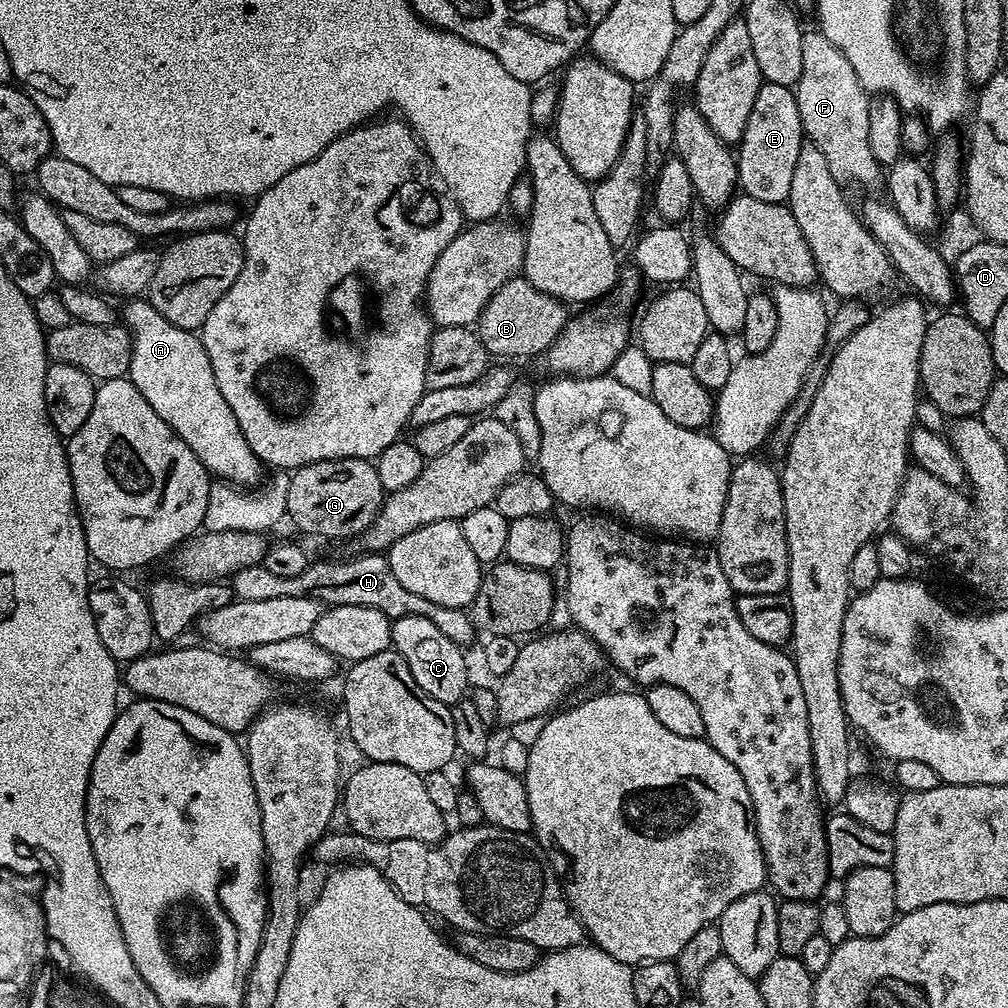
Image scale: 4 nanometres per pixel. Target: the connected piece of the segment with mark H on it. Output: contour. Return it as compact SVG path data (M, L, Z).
M363 554L353 560L320 560L310 562L302 574L294 574L294 578L282 578L271 570L266 570L263 563L250 566L246 570L238 570L230 577L232 595L238 600L263 602L269 598L314 598L321 605L331 606L370 606L374 610L382 610L388 619L393 621L407 616L430 618L450 642L468 646L477 639L478 633L472 625L472 617L465 609L438 606L438 602L429 602L426 598L406 590L398 578L394 578L394 570L390 570L388 557L384 554Z

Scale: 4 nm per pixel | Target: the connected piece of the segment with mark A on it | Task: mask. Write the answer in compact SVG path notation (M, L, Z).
M132 298L125 304L128 305L124 312L122 308L122 320L132 334L128 376L142 398L146 398L158 418L194 450L198 462L202 462L213 477L237 486L259 485L262 465L254 450L250 450L250 442L246 442L242 434L234 410L230 410L226 398L222 398L218 382L214 382L214 370L199 335L166 322L147 299Z

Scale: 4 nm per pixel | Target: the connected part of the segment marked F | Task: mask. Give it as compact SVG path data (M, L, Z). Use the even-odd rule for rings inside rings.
M819 30L805 31L802 38L802 78L794 86L798 114L802 118L805 137L815 143L822 154L826 154L826 162L830 162L830 174L840 181L841 185L872 184L881 179L882 168L876 161L876 152L872 149L872 112L868 109L869 93L864 91L862 82L858 82L858 74L854 74L854 66L846 59L846 54L826 38L826 34Z

